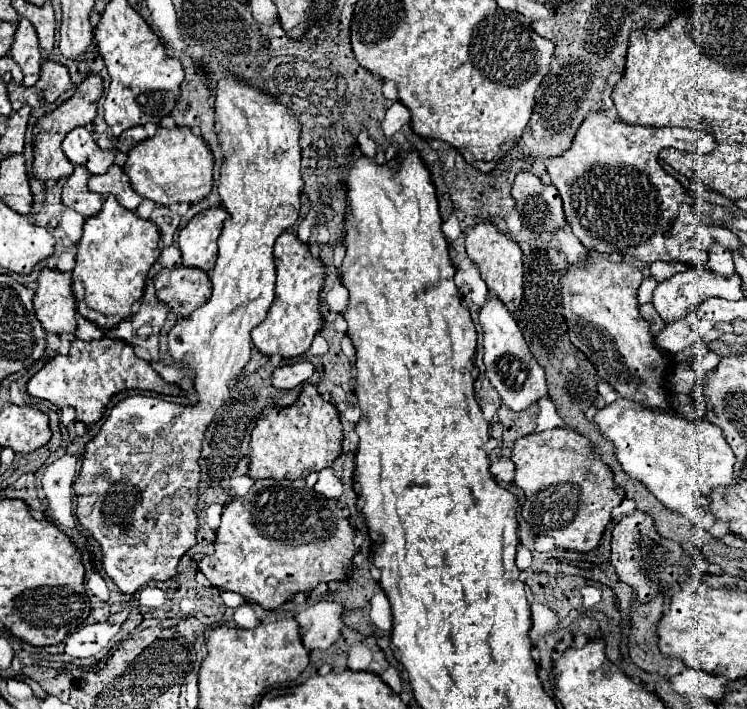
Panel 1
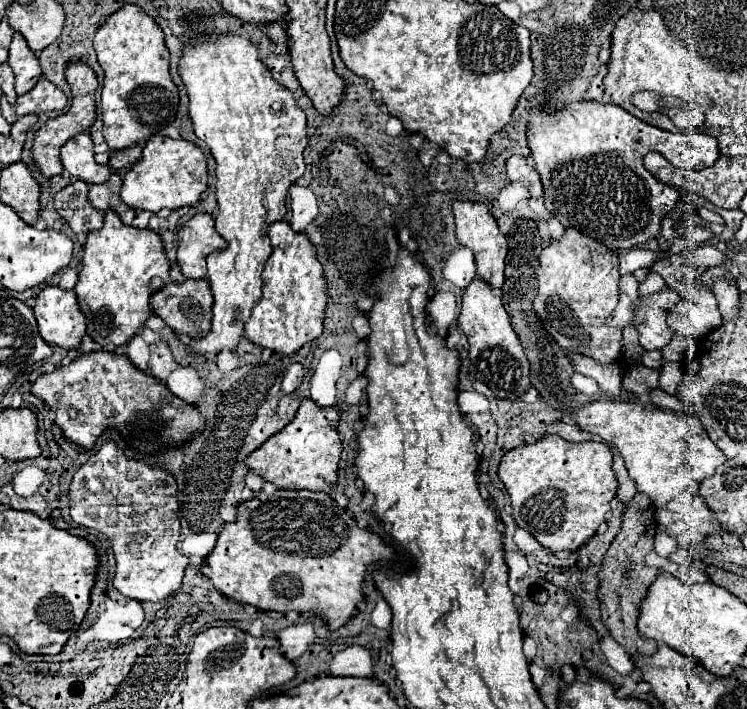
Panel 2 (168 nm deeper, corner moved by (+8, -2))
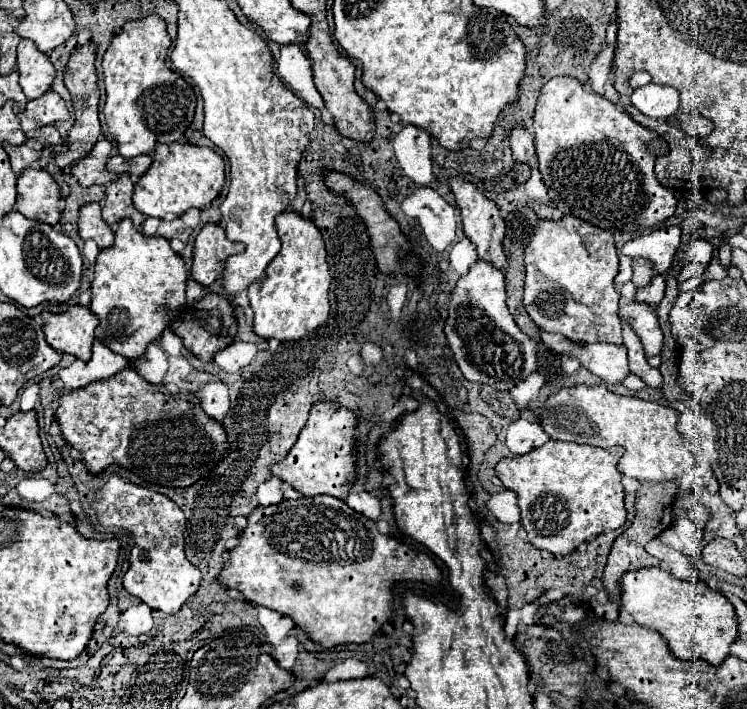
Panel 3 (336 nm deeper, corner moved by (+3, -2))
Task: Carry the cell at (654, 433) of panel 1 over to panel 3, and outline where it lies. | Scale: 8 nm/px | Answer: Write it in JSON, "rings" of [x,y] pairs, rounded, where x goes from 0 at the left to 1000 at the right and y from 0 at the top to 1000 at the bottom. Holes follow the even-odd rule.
{"rings":[[[763,546],[742,554],[723,580],[723,599],[747,622],[771,622],[795,630],[833,628],[838,639],[833,645],[830,664],[854,678],[902,678],[913,673],[916,664],[916,616],[908,611],[905,577],[897,577],[884,568],[870,568],[851,560],[833,560],[817,554],[811,546]]]}

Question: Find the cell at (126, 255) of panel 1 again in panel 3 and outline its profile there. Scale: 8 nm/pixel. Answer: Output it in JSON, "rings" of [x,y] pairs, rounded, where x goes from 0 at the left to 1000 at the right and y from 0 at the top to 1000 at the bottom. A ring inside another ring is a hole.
{"rings":[[[161,312],[153,346],[137,351],[126,371],[120,439],[134,450],[129,475],[169,506],[190,504],[198,484],[209,481],[228,450],[246,436],[249,396],[249,371],[228,351],[228,343],[220,334],[195,334],[179,323],[177,312]]]}

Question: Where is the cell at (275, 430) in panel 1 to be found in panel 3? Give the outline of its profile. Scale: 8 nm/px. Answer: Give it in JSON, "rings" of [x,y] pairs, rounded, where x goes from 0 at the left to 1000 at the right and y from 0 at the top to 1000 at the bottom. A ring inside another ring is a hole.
{"rings":[[[420,568],[407,605],[396,628],[388,633],[380,650],[364,659],[364,670],[391,684],[402,698],[436,695],[452,704],[463,704],[474,681],[474,602],[477,585],[455,568]]]}

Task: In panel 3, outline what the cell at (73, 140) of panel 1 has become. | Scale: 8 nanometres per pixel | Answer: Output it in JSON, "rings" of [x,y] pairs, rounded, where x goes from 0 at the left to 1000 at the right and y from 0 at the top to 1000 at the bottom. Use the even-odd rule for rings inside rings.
{"rings":[[[131,199],[126,205],[126,210],[118,216],[118,221],[110,221],[107,227],[102,227],[102,233],[94,236],[94,244],[104,252],[104,258],[110,264],[120,264],[120,261],[142,261],[155,255],[155,244],[147,244],[142,238],[142,227],[147,221],[150,205],[147,199]]]}

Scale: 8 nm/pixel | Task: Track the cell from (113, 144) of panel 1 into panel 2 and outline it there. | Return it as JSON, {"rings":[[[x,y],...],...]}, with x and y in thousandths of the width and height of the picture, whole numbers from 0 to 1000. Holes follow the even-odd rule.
{"rings":[[[178,205],[175,210],[167,210],[167,213],[143,210],[141,216],[130,216],[127,224],[135,233],[146,233],[149,238],[175,238],[181,227],[189,224],[189,216],[191,216],[191,205]]]}

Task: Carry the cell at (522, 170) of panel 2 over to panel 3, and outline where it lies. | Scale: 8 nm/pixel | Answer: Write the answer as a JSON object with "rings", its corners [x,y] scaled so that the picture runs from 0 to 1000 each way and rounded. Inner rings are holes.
{"rings":[[[691,176],[691,179],[685,182],[683,207],[685,207],[688,224],[691,224],[693,230],[701,230],[701,233],[710,233],[710,236],[712,236],[712,224],[718,221],[718,216],[715,216],[715,202],[712,202],[710,185],[707,185],[701,176]]]}

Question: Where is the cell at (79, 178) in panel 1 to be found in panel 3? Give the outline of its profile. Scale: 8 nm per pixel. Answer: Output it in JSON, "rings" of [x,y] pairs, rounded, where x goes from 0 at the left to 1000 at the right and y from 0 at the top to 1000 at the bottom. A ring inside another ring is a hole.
{"rings":[[[112,286],[104,300],[104,326],[110,337],[126,337],[134,351],[153,343],[150,323],[139,315],[131,286]]]}

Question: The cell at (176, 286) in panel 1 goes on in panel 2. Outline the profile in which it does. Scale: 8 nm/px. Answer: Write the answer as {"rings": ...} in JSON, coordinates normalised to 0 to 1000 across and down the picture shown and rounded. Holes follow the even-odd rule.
{"rings":[[[253,394],[248,399],[229,399],[202,419],[205,441],[213,444],[234,470],[250,472],[256,478],[274,475],[282,467],[282,433],[285,433],[285,413],[277,394],[266,396]]]}

